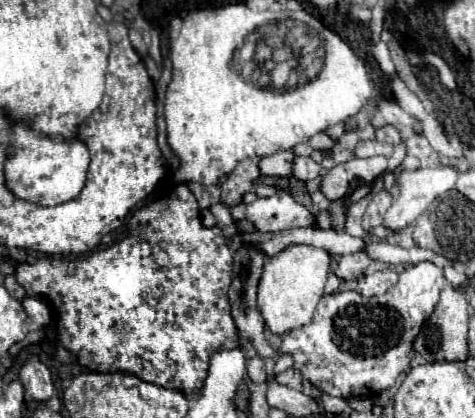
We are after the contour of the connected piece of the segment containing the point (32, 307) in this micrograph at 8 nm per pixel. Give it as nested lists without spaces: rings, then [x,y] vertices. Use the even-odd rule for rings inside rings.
[[[27,296],[25,300],[23,300],[23,308],[25,308],[25,312],[27,312],[27,316],[31,318],[31,322],[35,324],[35,326],[45,326],[45,324],[49,324],[49,320],[51,320],[51,312],[49,312],[49,306],[45,304],[45,302],[41,302],[39,298],[33,298],[33,296]]]

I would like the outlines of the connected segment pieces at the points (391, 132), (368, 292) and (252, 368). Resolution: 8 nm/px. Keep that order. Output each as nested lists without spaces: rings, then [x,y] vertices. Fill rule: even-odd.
[[[391,124],[377,128],[377,130],[375,130],[375,138],[377,138],[379,142],[389,142],[389,144],[399,144],[399,142],[401,142],[399,130],[397,130],[395,126],[391,126]]]
[[[391,270],[365,272],[357,278],[357,292],[361,296],[377,296],[377,294],[383,294],[395,282],[397,282],[397,274]]]
[[[257,356],[257,358],[249,358],[247,360],[247,372],[249,372],[249,378],[257,384],[263,384],[267,380],[267,374],[265,374],[265,364],[263,360]]]

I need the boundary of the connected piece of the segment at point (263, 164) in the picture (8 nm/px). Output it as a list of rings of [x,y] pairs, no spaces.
[[[283,150],[261,158],[259,168],[263,176],[291,176],[293,160],[295,160],[295,154],[291,150]]]

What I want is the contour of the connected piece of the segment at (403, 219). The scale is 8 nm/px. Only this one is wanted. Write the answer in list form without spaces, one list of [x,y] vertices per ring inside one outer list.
[[[435,166],[419,168],[413,172],[401,172],[397,176],[401,194],[385,214],[385,226],[391,230],[401,230],[413,224],[415,218],[423,214],[437,196],[449,192],[455,186],[457,178],[459,170],[453,166]]]

